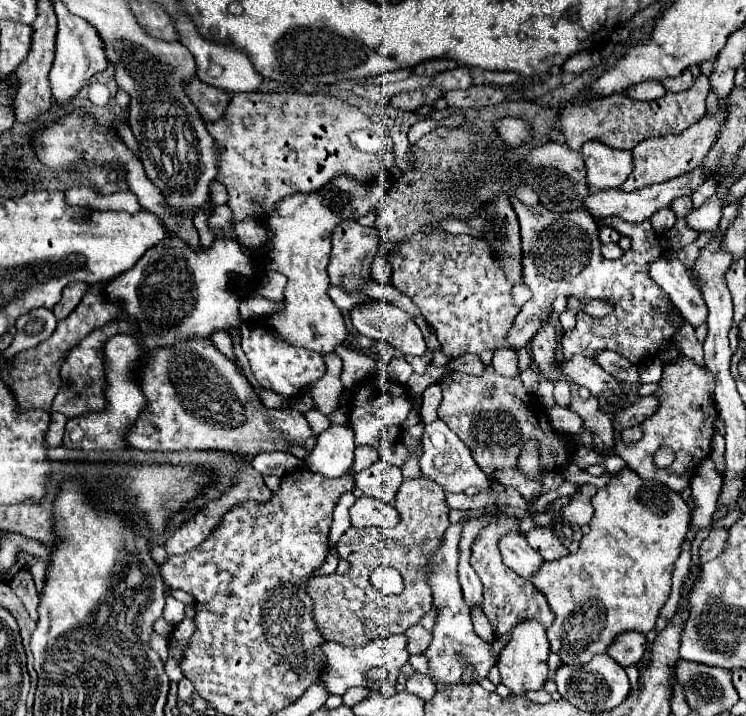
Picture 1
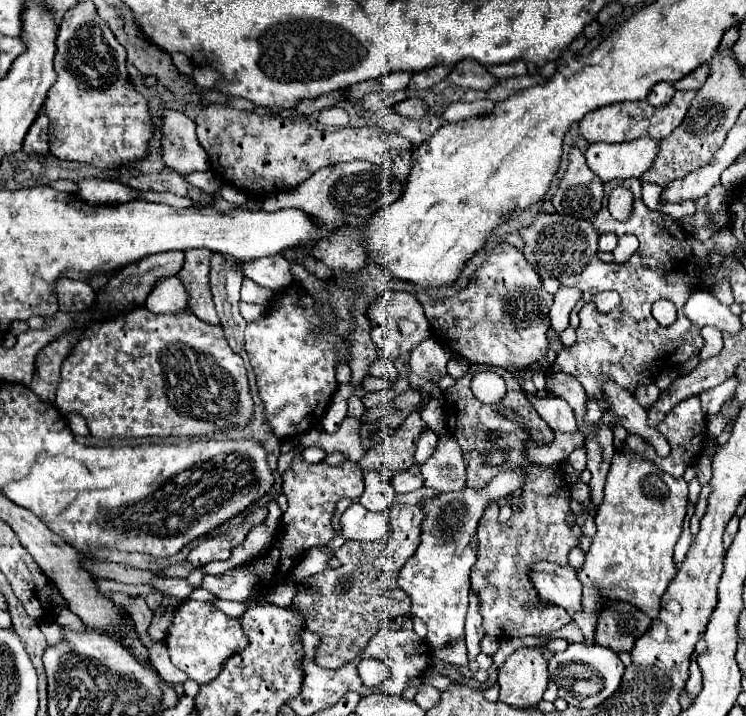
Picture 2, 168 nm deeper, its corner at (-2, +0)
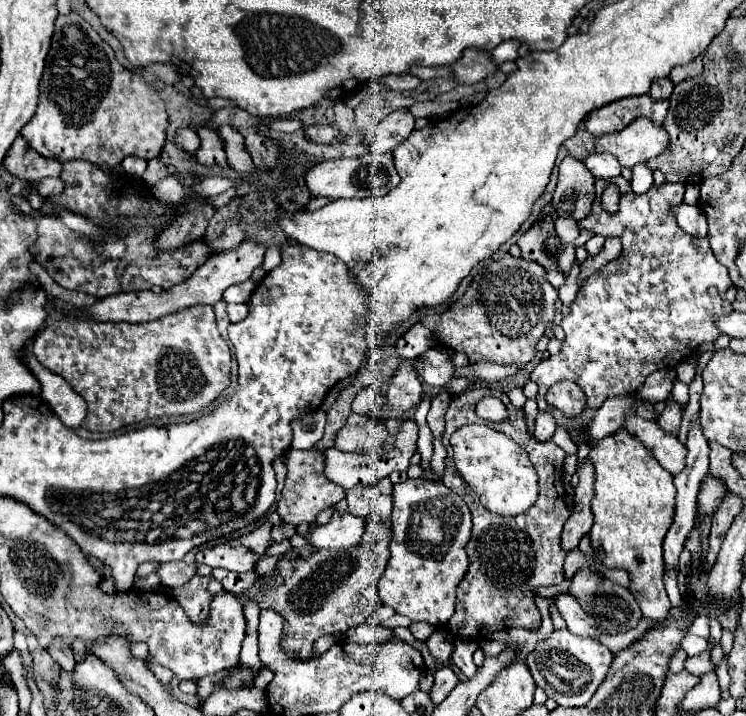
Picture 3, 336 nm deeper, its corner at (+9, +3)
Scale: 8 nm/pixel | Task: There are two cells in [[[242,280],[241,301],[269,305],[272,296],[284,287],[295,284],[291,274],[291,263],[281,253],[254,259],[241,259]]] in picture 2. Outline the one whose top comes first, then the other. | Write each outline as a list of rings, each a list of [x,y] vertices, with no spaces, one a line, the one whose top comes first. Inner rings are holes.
[[[281,253],[254,259],[241,259],[240,265],[244,278],[249,278],[276,294],[283,291],[284,287],[295,284],[291,274],[291,263]]]
[[[249,278],[242,280],[242,289],[240,289],[241,301],[259,305],[269,305],[274,295],[273,290],[256,284]]]

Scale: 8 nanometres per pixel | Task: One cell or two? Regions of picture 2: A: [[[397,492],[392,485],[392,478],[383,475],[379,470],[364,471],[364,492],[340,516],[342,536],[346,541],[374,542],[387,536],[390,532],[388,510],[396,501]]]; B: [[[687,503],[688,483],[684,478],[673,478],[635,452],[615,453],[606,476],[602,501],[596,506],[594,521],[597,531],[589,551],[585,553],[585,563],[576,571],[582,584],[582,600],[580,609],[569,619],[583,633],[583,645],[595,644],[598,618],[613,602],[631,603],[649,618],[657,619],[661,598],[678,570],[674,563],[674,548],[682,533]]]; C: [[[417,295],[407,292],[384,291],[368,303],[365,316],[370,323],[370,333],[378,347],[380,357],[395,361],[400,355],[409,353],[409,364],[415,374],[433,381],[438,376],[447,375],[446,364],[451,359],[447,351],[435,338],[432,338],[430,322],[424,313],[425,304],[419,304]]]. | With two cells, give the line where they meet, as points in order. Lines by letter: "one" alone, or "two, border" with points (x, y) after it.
A: two, border (356, 500), (369, 510), (387, 513)
B: one
C: two, border (431, 337), (420, 341), (409, 353)

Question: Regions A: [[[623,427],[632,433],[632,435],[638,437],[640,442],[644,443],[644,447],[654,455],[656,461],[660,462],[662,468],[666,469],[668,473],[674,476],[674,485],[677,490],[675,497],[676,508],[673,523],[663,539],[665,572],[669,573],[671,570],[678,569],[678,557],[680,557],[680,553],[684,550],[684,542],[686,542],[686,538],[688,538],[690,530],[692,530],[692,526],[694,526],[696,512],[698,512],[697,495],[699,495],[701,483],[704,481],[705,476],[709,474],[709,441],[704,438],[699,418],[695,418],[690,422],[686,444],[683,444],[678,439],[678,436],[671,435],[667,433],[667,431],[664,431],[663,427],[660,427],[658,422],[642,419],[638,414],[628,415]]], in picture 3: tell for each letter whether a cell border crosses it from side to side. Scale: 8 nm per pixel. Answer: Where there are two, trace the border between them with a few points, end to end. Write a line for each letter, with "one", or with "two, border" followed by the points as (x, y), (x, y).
A: two, border (685, 444), (684, 468), (674, 476)

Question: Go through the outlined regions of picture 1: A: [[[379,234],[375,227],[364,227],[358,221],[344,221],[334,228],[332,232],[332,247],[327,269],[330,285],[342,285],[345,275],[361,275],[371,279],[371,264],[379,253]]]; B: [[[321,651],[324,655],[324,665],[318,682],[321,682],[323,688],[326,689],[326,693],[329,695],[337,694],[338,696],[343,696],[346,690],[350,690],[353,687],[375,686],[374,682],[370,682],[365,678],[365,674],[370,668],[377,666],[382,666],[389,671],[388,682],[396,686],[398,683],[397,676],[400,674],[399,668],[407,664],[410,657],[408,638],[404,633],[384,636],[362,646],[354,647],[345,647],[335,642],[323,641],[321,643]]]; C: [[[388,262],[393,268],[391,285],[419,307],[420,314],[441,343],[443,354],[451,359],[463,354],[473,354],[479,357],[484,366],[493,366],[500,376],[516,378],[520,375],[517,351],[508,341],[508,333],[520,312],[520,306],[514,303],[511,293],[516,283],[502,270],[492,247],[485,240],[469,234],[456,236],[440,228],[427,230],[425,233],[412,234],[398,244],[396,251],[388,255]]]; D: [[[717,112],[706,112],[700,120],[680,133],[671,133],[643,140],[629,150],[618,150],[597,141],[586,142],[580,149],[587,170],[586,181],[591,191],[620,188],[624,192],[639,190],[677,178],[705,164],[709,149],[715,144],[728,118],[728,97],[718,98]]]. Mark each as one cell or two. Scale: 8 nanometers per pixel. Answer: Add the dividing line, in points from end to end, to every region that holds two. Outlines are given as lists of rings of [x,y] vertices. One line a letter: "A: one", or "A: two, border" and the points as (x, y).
A: one
B: one
C: two, border (513, 349), (497, 349), (492, 354), (490, 365)
D: two, border (632, 151), (633, 167), (620, 187)

